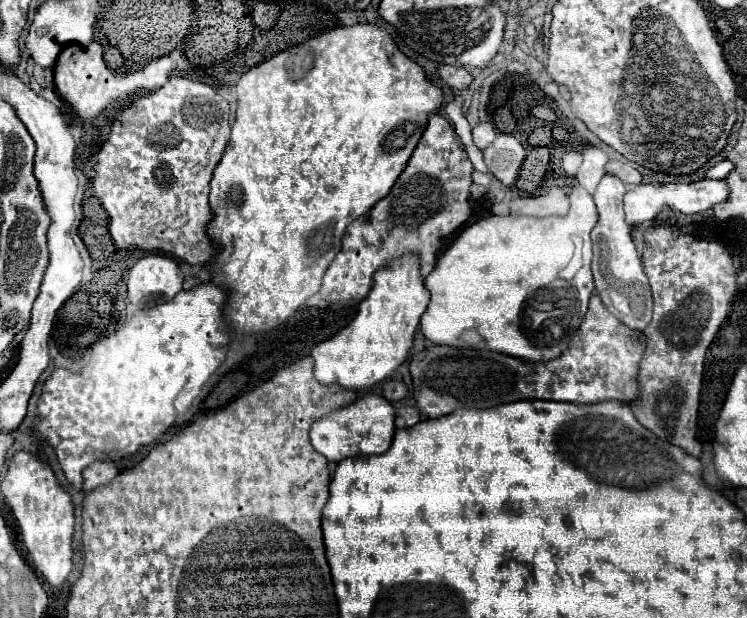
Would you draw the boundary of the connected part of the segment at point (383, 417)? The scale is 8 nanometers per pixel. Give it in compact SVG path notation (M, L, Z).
M365 394L357 398L353 404L315 420L311 426L311 444L329 462L339 462L343 458L353 458L353 456L383 454L387 452L393 440L395 432L393 420L395 420L395 408L391 402L387 402L383 396L377 394Z

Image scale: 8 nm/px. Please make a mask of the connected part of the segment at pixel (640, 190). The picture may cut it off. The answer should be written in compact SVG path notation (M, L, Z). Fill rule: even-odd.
M699 180L693 184L639 184L625 194L623 210L627 224L635 226L639 222L651 222L663 208L675 208L681 214L699 214L719 202L725 202L727 198L729 186L725 184L725 180Z

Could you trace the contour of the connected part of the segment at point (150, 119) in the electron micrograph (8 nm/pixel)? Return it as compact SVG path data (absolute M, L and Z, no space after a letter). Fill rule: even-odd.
M173 76L165 86L132 102L119 114L107 142L97 150L97 154L91 156L91 152L81 152L81 142L77 144L75 174L79 178L79 190L75 206L101 204L103 212L109 216L107 232L119 250L137 246L141 250L181 258L189 264L205 264L217 256L217 246L207 234L207 224L213 218L213 210L209 208L209 182L215 164L221 160L229 142L229 132L229 104L215 92L215 88Z

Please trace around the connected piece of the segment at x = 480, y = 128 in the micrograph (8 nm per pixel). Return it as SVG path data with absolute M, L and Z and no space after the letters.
M479 122L477 128L473 128L473 142L475 142L475 146L477 146L481 152L483 152L489 144L493 144L495 136L497 136L497 128L495 128L495 124L491 124L491 122Z

